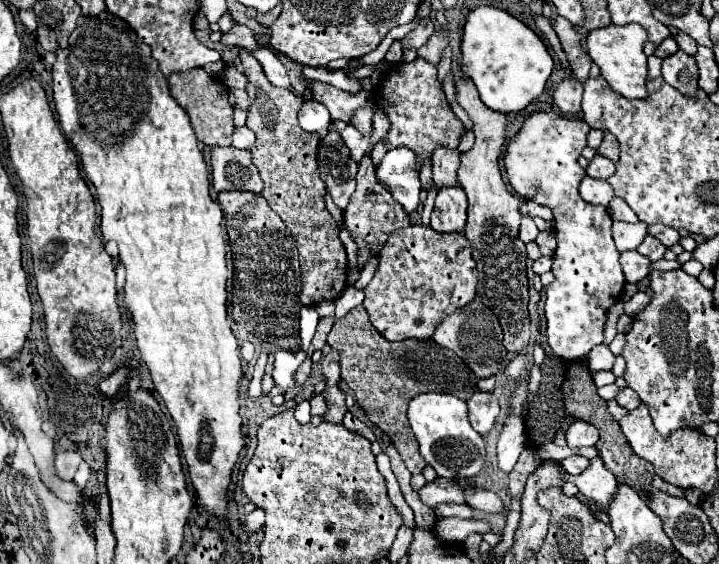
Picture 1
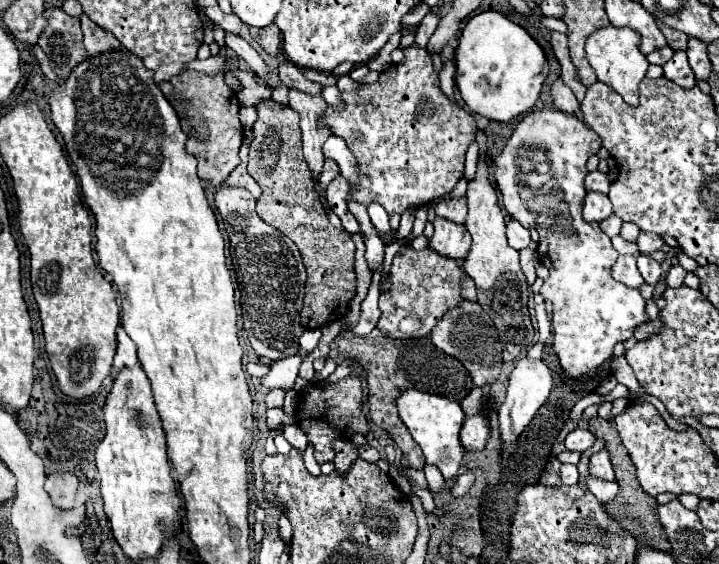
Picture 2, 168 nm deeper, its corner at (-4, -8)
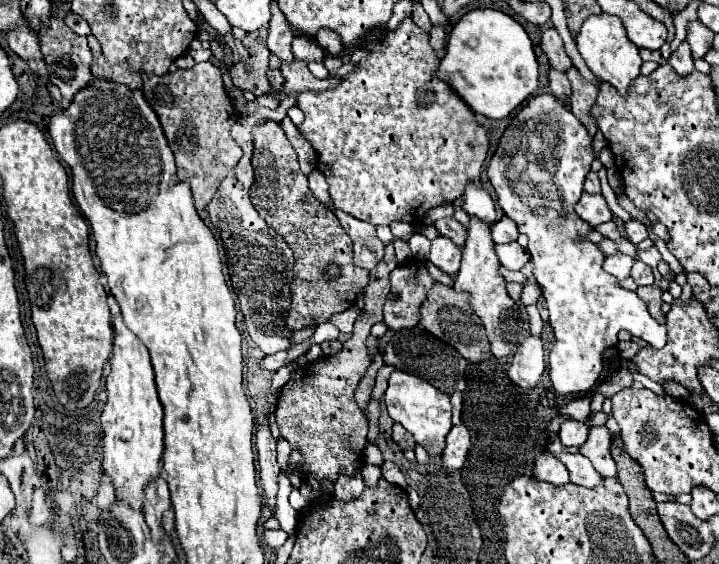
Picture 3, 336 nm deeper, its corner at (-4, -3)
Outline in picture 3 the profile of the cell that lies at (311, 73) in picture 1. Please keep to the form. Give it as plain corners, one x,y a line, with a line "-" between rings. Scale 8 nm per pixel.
296,37
292,41
292,53
298,61
304,61
304,63
310,63
310,61
324,63
324,49
308,37

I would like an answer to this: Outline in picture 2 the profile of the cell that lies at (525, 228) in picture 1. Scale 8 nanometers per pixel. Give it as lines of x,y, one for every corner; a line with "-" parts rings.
510,220
506,224
506,238
508,238
508,244
516,250
522,250
530,244
530,230
526,230
524,226
520,226
516,220

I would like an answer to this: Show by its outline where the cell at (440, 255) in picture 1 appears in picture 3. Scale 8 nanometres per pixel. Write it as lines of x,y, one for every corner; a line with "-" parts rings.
422,261
398,265
392,271
392,289
384,303
384,325
392,331
416,327
420,323
420,307
428,299
428,291
436,283

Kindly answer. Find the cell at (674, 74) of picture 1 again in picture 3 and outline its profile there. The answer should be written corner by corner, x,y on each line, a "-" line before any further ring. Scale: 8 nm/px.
686,41
680,43
678,49
670,55
668,65
670,65
678,75
688,75
688,73
694,71
694,59
692,59
692,55
690,55
690,47
688,47

